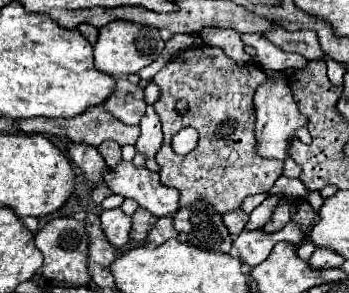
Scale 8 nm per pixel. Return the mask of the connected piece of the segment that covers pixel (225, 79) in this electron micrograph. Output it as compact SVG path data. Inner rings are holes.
M216 46L188 48L154 76L154 82L162 88L162 96L154 104L154 110L162 120L164 132L164 142L156 152L156 162L162 166L160 180L170 188L180 190L180 206L190 206L194 200L202 198L220 214L226 214L240 208L246 196L268 192L282 176L284 162L262 158L254 150L256 114L252 96L256 88L264 84L264 78L264 70L256 64L238 64ZM178 100L190 104L186 116L176 114L174 106ZM186 126L196 128L200 140L190 154L178 156L170 142L174 134Z

